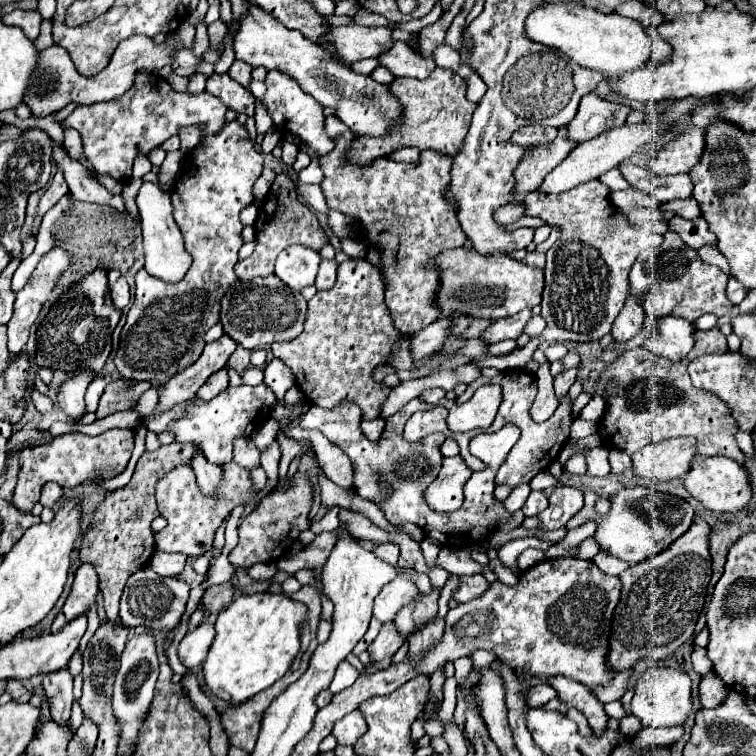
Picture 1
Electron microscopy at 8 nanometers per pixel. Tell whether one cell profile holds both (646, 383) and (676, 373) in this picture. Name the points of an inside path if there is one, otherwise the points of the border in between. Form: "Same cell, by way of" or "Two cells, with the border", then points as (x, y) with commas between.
Same cell, by way of (658, 380)

